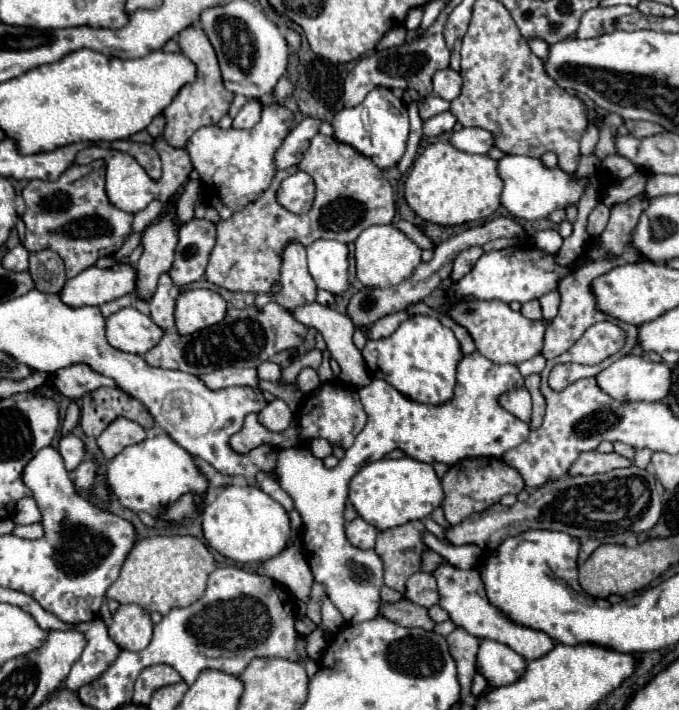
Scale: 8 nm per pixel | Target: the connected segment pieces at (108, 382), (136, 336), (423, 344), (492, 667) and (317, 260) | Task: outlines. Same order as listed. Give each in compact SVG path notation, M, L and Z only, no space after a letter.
M72 364L54 374L54 386L60 390L60 394L78 400L84 396L84 392L92 392L100 386L116 386L116 382L92 370L88 364Z
M122 308L106 318L106 340L112 348L142 356L154 348L164 332L150 320L150 316L136 308Z
M414 314L404 320L392 336L368 340L362 356L370 376L386 380L406 398L422 404L444 404L452 398L456 384L456 364L464 354L454 332L440 324L438 318Z
M482 640L476 656L476 672L482 674L488 686L496 684L512 684L520 672L524 672L524 658L516 656L504 644L496 644L494 640Z
M314 240L308 246L308 270L318 288L342 294L348 288L348 246L338 240Z

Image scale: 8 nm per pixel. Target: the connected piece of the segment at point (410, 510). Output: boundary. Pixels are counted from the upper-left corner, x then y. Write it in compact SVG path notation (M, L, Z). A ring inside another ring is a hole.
M402 456L398 460L382 458L378 462L366 464L352 478L348 500L354 504L358 514L364 520L368 520L368 524L380 530L388 530L388 528L396 528L412 520L424 520L426 516L430 516L438 506L442 506L444 490L432 464L420 462L408 456Z

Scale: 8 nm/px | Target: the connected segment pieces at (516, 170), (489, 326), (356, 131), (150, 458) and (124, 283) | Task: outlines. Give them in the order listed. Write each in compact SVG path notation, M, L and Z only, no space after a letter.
M502 156L498 160L498 176L504 184L500 202L514 216L522 220L538 220L548 218L556 208L566 208L570 204L578 204L586 180L576 180L568 176L560 168L546 168L540 160L528 156Z
M466 296L466 298L446 302L444 314L452 322L464 326L472 336L476 350L496 364L520 364L542 352L544 328L546 328L544 322L524 318L520 312L514 312L506 302L500 302L500 300L484 302L484 300Z
M374 88L368 92L362 104L354 108L344 108L336 114L336 120L332 120L334 138L338 142L354 146L360 154L368 156L378 168L386 170L398 164L406 150L408 140L408 106L404 100L396 98L390 90L378 90Z
M148 436L144 442L124 448L108 462L106 482L122 506L130 508L132 512L148 512L152 516L158 516L168 504L176 502L188 492L200 500L200 496L204 496L208 490L208 482L194 464L194 458L170 436Z
M116 264L114 268L86 268L78 276L66 280L60 300L66 306L102 306L124 294L134 292L136 272L130 264Z

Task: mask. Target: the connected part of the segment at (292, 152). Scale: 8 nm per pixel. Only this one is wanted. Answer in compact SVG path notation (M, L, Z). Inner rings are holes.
M304 118L302 122L298 122L274 154L276 170L286 170L286 168L298 164L302 160L304 152L308 150L308 144L310 144L312 136L318 134L318 128L320 128L320 120Z

